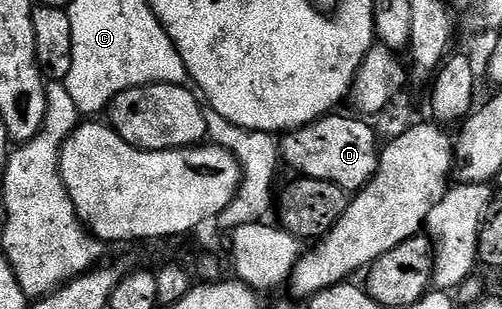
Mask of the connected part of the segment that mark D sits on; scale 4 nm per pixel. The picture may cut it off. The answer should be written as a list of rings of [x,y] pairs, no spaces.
[[[327,115],[319,121],[308,123],[299,129],[291,129],[280,141],[280,157],[295,169],[295,174],[320,179],[321,181],[331,181],[336,183],[347,195],[357,194],[359,190],[365,188],[377,173],[380,142],[374,134],[374,129],[369,120],[359,119],[357,116],[338,117],[339,115]]]

